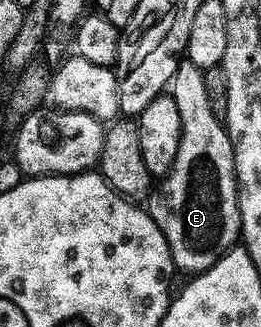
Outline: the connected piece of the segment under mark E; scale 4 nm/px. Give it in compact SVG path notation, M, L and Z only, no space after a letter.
M183 59L178 62L168 93L176 99L176 108L180 111L180 147L172 167L157 182L148 198L148 212L168 243L175 270L182 272L183 269L186 275L193 275L203 273L216 263L216 259L240 237L242 220L238 206L238 177L234 174L234 142L230 140L223 118L212 115L208 87L204 85L204 70L196 67L194 61Z

